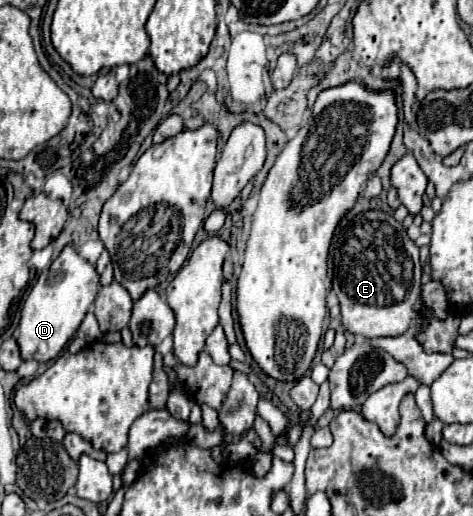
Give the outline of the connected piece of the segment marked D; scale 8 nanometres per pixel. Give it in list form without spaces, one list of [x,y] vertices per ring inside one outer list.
[[[68,244],[60,252],[60,256],[52,262],[48,272],[40,274],[38,282],[24,300],[18,326],[20,334],[16,338],[22,358],[24,360],[34,358],[38,362],[48,362],[56,358],[78,330],[80,322],[88,312],[88,306],[94,302],[98,294],[98,288],[100,288],[100,276],[96,268],[88,260],[84,260],[72,244]]]

